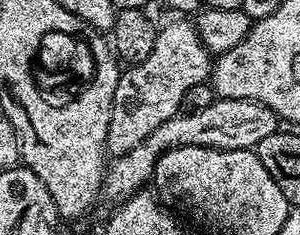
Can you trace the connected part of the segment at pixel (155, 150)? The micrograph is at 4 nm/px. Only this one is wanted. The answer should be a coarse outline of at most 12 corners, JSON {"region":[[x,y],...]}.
{"region":[[213,98],[151,130],[108,165],[104,199],[120,202],[153,180],[179,146],[256,149],[279,131],[267,106]]}

